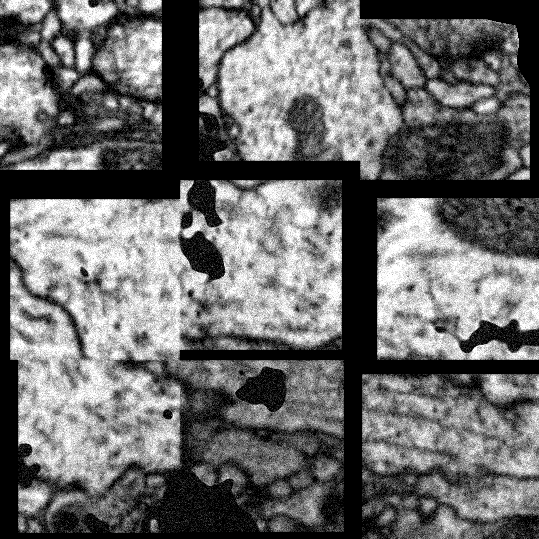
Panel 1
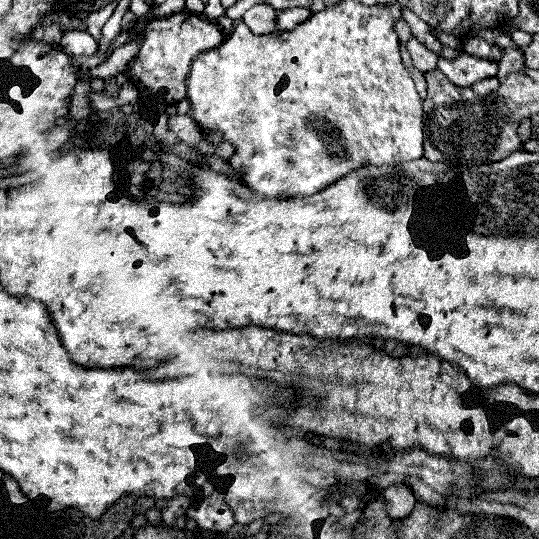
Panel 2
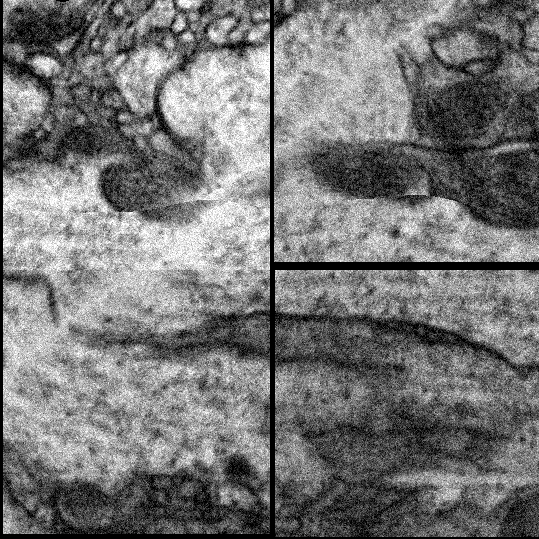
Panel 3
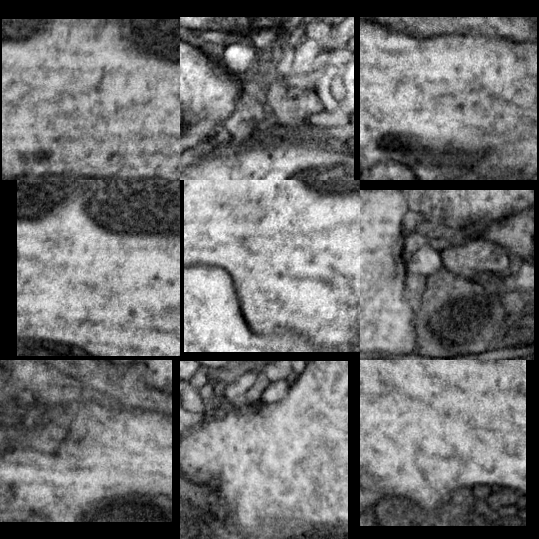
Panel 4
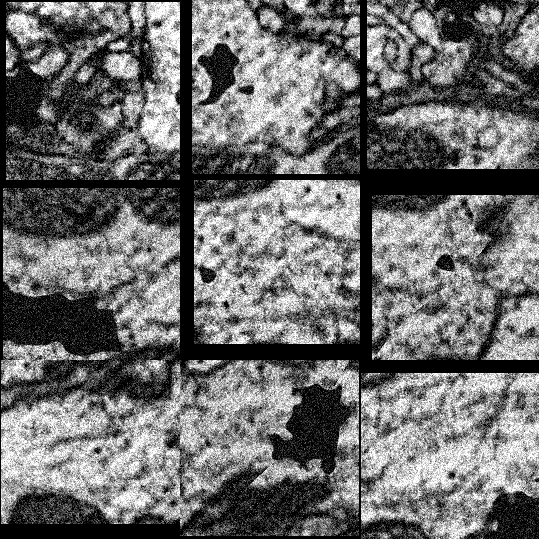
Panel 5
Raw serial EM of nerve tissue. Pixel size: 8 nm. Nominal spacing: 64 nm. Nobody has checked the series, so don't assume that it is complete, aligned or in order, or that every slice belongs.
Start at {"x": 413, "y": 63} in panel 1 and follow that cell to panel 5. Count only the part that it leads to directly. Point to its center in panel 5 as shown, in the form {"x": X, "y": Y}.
{"x": 121, "y": 67}

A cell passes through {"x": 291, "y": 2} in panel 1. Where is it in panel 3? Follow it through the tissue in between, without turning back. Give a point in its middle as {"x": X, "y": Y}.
{"x": 217, "y": 34}

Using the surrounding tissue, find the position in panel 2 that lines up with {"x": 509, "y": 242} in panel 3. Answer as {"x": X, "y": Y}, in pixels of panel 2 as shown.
{"x": 483, "y": 251}

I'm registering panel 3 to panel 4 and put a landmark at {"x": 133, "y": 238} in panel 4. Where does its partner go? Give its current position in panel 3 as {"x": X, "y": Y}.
{"x": 511, "y": 228}

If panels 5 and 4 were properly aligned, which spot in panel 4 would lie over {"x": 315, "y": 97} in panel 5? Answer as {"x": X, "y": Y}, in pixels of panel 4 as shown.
{"x": 231, "y": 474}

